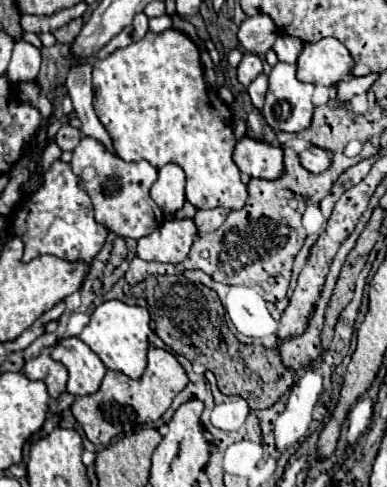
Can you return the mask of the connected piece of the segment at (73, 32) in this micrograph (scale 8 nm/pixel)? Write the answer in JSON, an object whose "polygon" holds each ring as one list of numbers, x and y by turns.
{"polygon":[[75,19,75,21,67,23,65,27,61,27,61,29,55,33,57,41,59,41,59,43,71,43,71,41,79,35,81,25,83,25,83,21,81,21,81,19]]}

